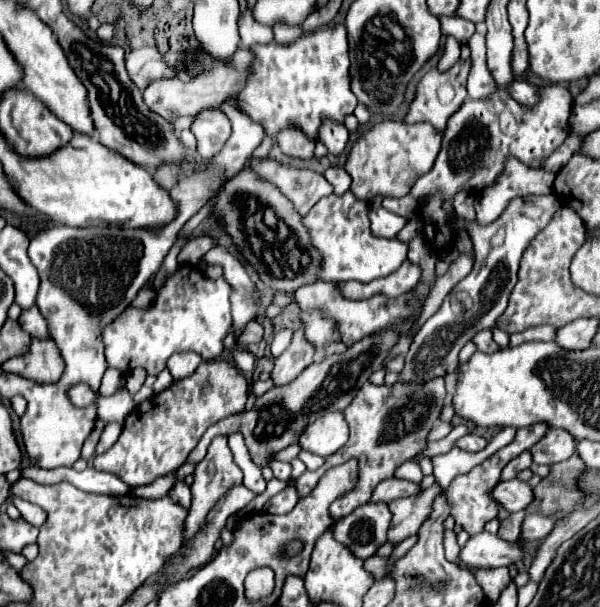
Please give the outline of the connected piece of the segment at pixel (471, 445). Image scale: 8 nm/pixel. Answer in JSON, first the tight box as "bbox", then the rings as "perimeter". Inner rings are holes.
{"bbox":[455,433,485,451],"perimeter":[[[467,433],[465,437],[461,437],[457,443],[455,443],[459,449],[463,451],[481,451],[485,447],[485,439],[475,435],[475,433]]]}

